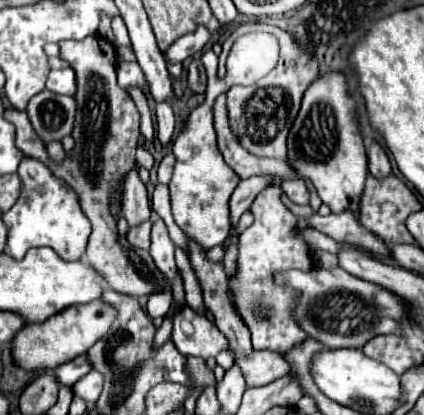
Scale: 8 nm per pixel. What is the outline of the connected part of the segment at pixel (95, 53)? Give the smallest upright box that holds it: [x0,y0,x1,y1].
[50,36,164,298]

